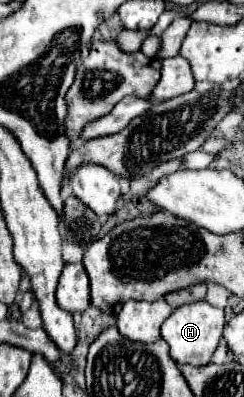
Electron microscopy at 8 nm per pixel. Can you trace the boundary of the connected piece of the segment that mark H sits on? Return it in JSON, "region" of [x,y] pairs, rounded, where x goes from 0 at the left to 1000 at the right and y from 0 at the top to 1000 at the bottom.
{"region":[[[791,758],[775,768],[725,773],[693,793],[693,804],[660,824],[660,844],[701,879],[693,889],[701,889],[709,909],[775,914],[775,919],[848,919],[914,849],[914,824],[922,824],[914,778],[889,778],[889,773],[857,768],[848,758]]]}

